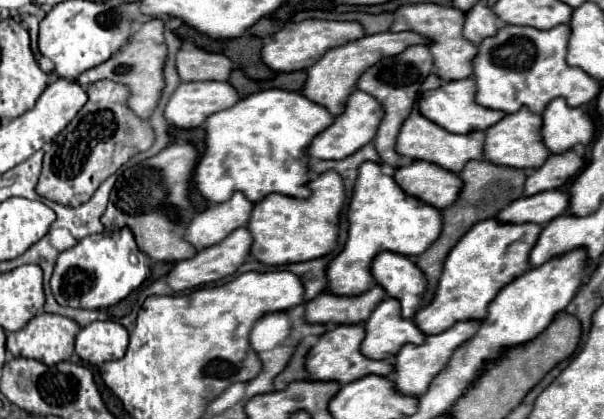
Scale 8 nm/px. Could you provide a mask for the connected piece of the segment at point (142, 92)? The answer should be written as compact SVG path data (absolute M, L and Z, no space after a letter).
M153 18L149 22L145 22L131 38L129 42L119 50L115 52L107 62L83 72L77 82L87 86L87 82L95 82L95 80L115 80L115 82L121 82L125 86L129 86L131 90L131 98L129 98L129 106L131 110L147 120L153 110L157 108L157 102L161 98L161 92L163 92L163 86L165 86L165 78L163 78L163 62L167 60L167 46L165 46L165 24L163 20L159 18Z

